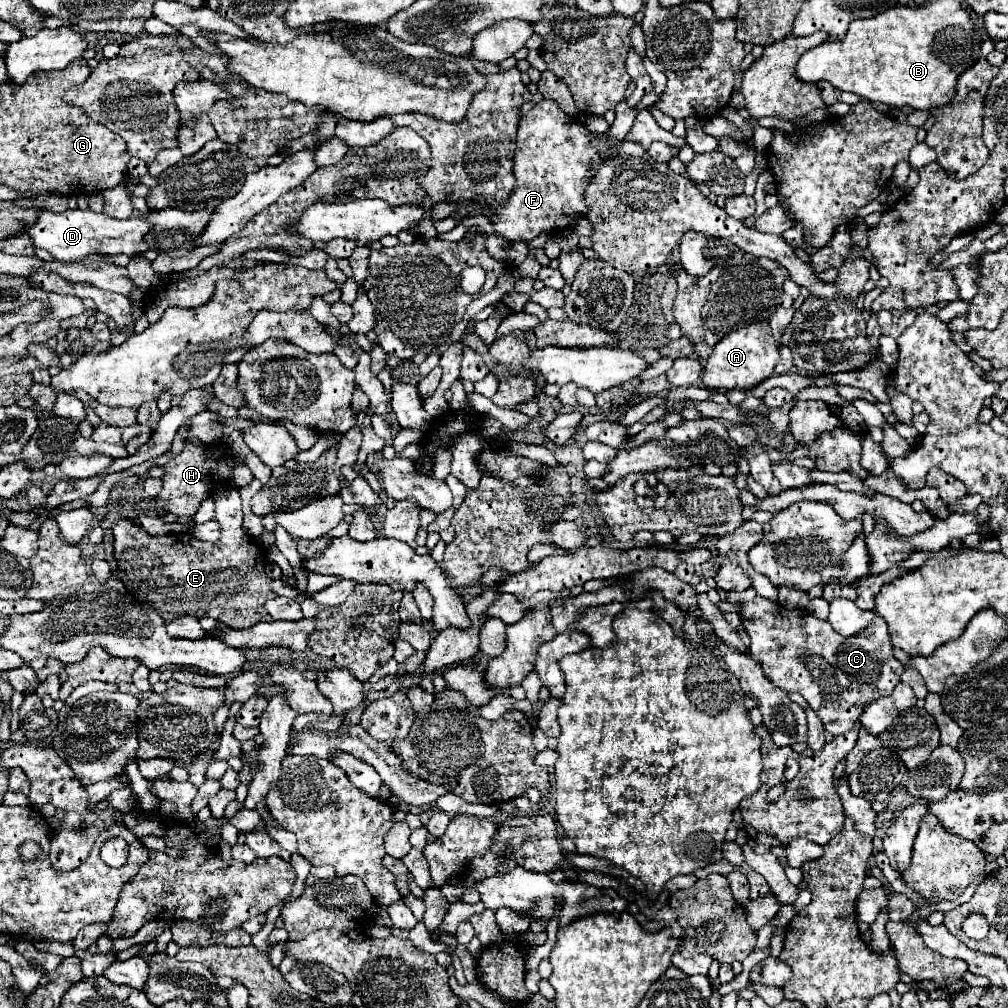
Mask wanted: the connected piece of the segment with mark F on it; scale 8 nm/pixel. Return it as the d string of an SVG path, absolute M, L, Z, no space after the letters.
M544 99L536 103L518 123L518 139L514 151L514 175L516 185L502 211L494 213L494 229L498 237L508 241L532 241L542 231L558 231L572 227L586 215L586 203L582 197L586 181L590 181L588 167L594 169L608 157L608 147L616 145L616 139L596 137L584 125L568 117L558 103Z

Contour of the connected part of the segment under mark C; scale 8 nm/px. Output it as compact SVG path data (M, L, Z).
M754 587L724 591L724 597L726 603L740 607L742 625L750 635L748 651L762 663L770 683L788 693L800 693L832 735L850 731L860 721L868 703L892 695L900 683L904 665L894 657L888 625L880 615L858 635L844 637L838 635L828 621L802 609L786 609L778 601L764 599Z

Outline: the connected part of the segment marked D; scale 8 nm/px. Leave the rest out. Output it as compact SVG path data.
M66 209L62 213L54 211L40 211L36 223L22 227L22 233L28 233L34 247L46 249L58 261L78 261L90 253L106 253L106 255L138 255L148 249L144 243L144 235L150 231L150 223L146 219L110 219L104 213L94 211L80 211L80 209Z

